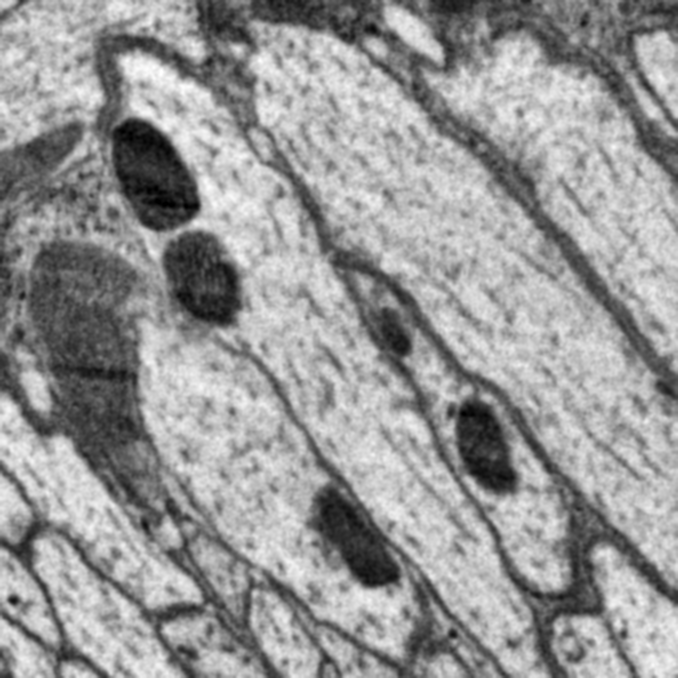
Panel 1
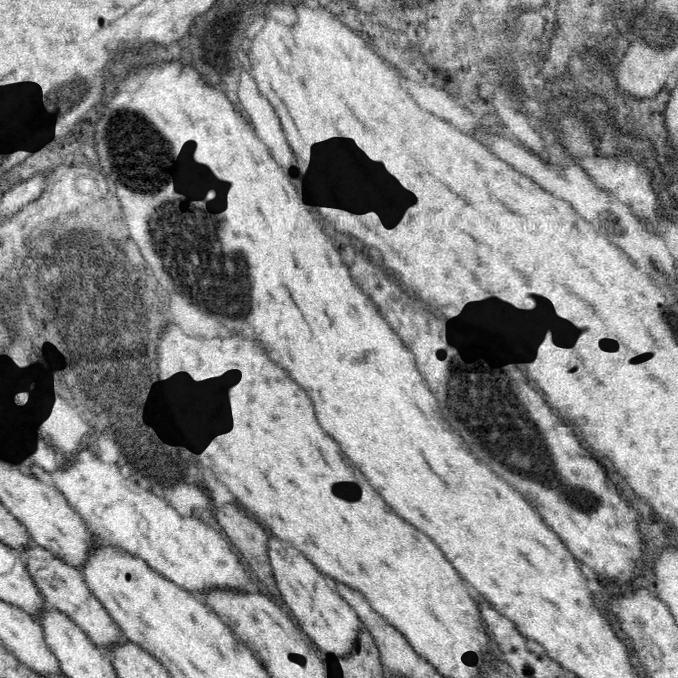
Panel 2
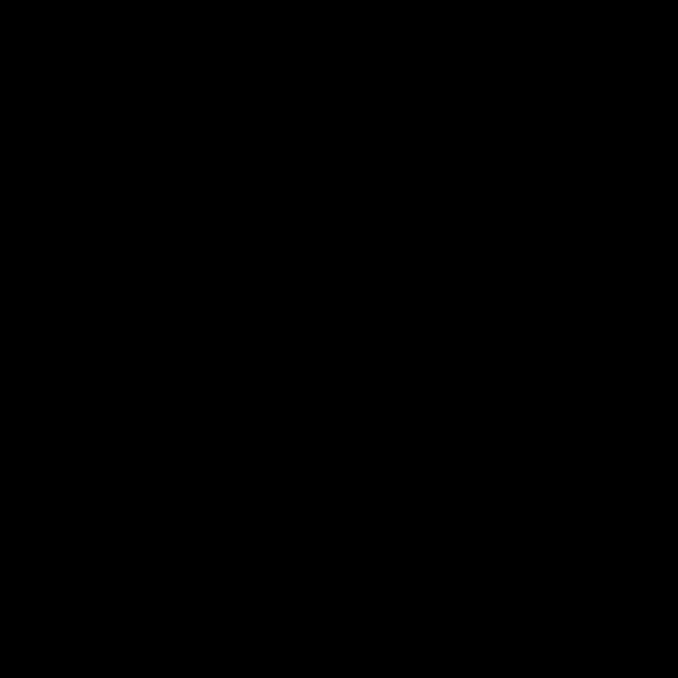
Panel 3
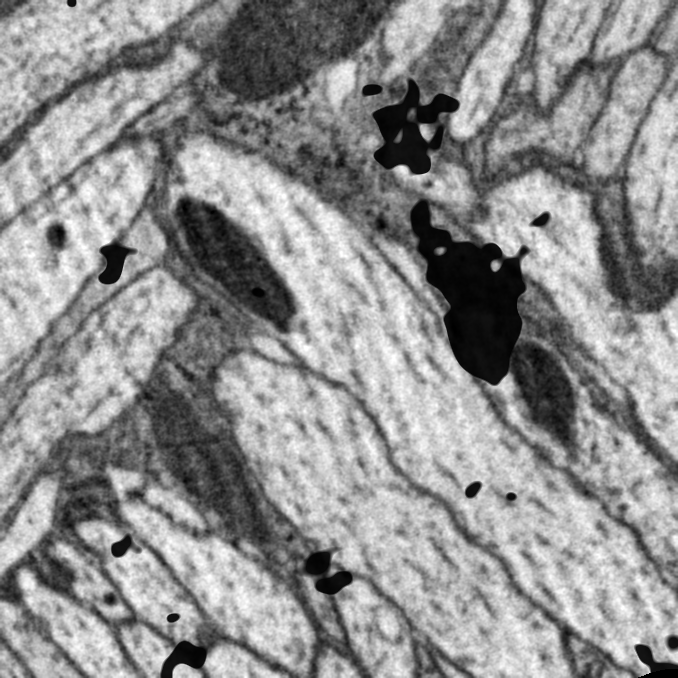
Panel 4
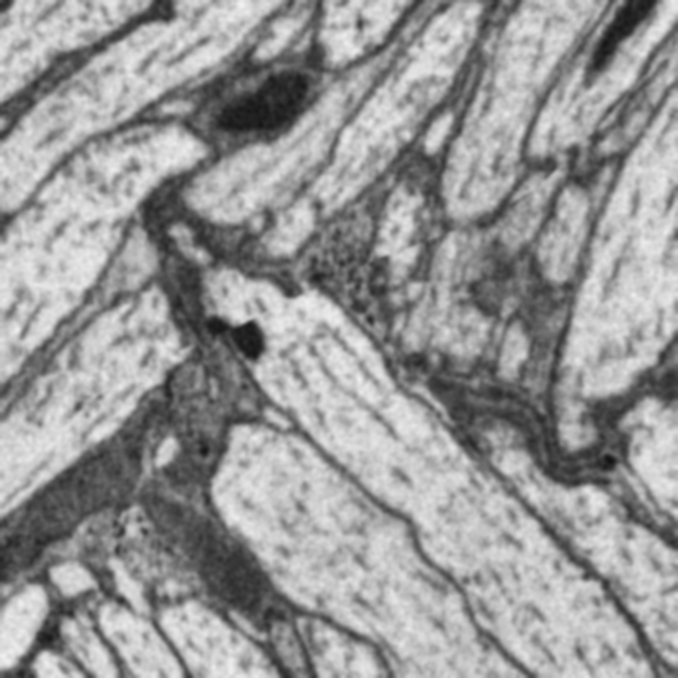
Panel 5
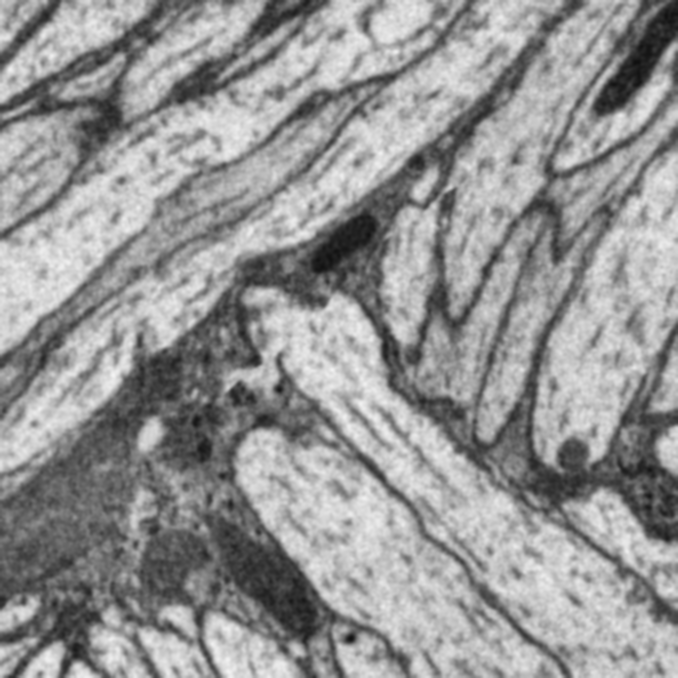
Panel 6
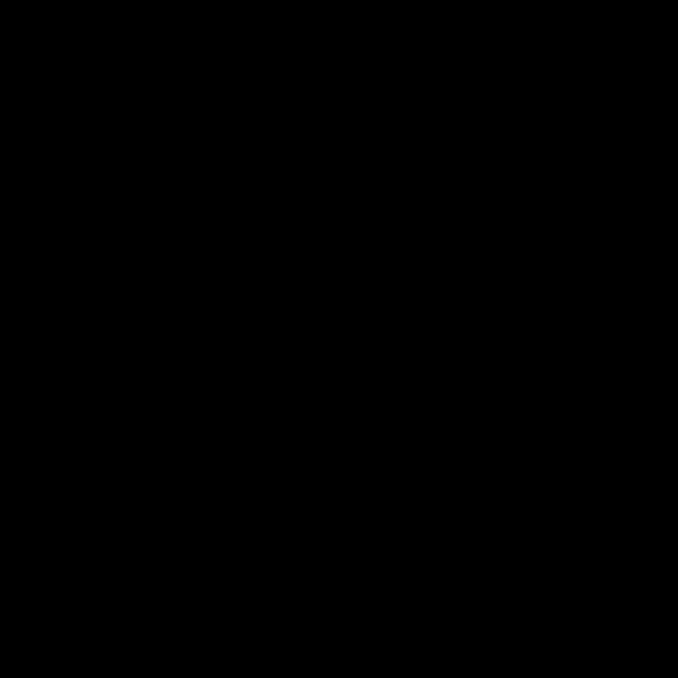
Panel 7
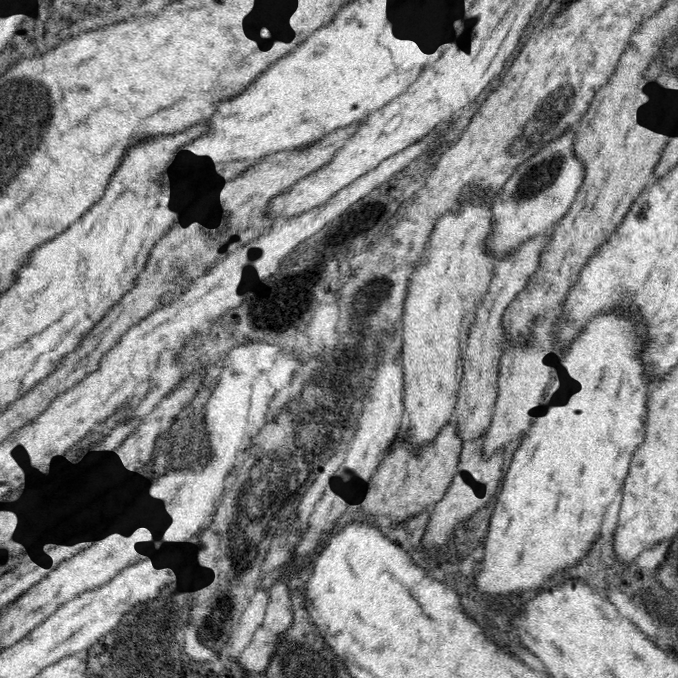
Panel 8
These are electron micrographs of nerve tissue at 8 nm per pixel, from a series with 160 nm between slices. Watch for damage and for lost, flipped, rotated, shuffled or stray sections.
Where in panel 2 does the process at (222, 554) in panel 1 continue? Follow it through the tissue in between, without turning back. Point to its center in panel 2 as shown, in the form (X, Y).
(252, 541)

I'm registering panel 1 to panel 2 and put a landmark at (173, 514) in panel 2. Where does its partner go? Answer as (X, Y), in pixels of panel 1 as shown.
(158, 562)

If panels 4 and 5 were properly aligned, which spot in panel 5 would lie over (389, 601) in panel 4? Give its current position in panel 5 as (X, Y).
(358, 634)

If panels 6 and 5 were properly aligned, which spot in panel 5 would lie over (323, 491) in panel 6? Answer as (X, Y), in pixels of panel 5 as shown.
(309, 507)

